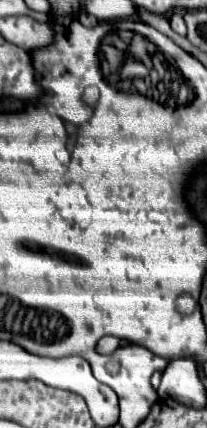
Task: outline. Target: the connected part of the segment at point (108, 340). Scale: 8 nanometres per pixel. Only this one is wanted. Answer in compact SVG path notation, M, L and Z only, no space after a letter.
M101 337L99 341L97 341L97 353L101 353L101 355L109 355L109 353L113 353L117 347L119 347L119 343L121 343L121 339L117 339L117 337Z

